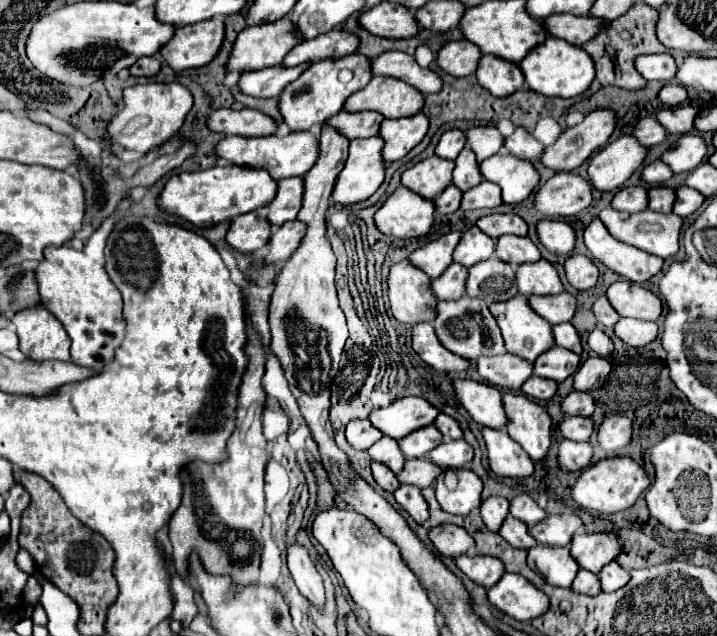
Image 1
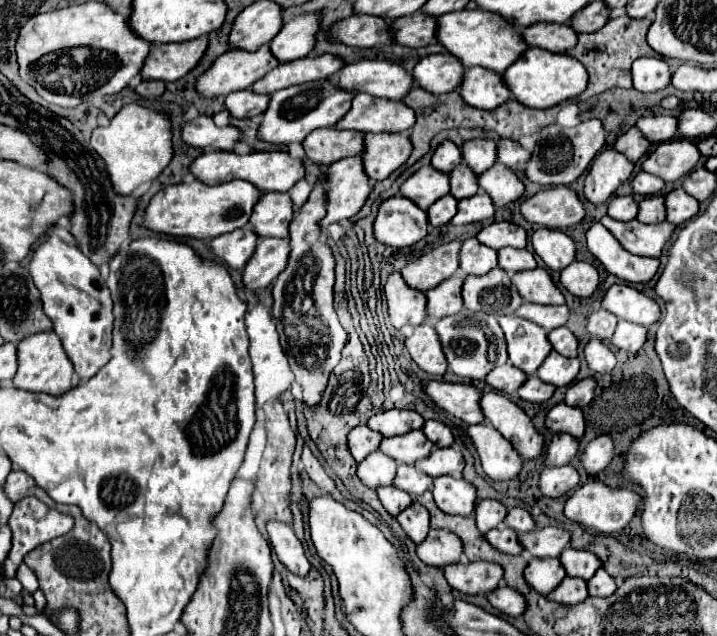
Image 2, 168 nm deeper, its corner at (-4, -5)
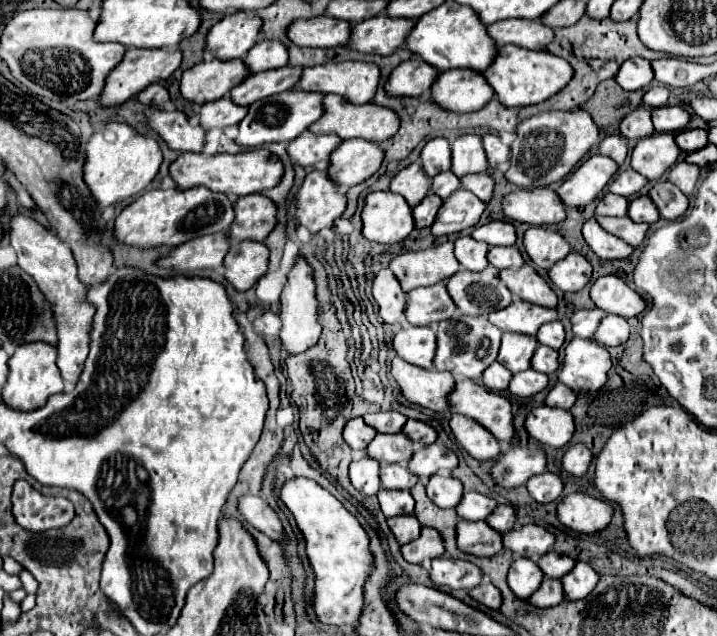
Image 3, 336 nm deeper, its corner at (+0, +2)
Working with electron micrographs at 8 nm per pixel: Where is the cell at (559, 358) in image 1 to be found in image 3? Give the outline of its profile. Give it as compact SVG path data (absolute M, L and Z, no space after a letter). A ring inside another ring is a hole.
M539 345L533 359L531 359L531 367L539 373L545 373L545 375L551 375L557 371L559 367L559 361L557 361L557 351L555 349L549 349L547 345Z

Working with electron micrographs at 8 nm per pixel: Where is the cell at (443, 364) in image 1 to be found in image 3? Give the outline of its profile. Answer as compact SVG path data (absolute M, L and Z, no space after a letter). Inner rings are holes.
M409 327L401 329L395 339L393 347L399 357L407 359L411 365L433 369L435 357L435 331L431 327Z

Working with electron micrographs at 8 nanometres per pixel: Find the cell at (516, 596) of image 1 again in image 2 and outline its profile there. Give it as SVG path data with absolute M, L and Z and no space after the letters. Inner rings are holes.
M501 584L487 598L491 606L497 608L501 614L517 618L517 616L523 616L523 608L527 608L527 600L523 600L523 596L519 596L519 592L513 592L513 590L515 588L507 588L505 584Z

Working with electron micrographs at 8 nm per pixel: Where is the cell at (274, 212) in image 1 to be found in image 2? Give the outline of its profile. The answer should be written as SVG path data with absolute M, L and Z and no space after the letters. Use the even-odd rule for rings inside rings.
M265 192L261 200L253 208L251 224L257 236L267 238L287 238L289 236L289 224L293 218L293 200L285 194Z

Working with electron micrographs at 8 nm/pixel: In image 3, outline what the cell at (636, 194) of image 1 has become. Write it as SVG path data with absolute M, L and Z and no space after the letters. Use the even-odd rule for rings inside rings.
M607 193L607 195L603 195L603 199L599 201L599 205L597 205L597 209L595 209L595 215L623 217L623 215L627 215L627 207L629 207L629 201L627 201L627 199L623 199L621 195Z

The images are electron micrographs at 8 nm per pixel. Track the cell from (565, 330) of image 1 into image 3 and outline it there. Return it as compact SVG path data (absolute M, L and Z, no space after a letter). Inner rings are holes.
M553 321L553 323L545 323L541 325L539 333L537 333L537 341L551 347L551 349L559 349L565 341L565 331L563 331L563 325L559 321Z

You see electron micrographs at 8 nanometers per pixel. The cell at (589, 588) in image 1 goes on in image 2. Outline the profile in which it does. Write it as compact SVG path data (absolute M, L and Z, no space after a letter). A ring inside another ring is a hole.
M565 578L551 594L549 598L559 602L559 604L579 604L589 596L587 592L587 582L579 578Z

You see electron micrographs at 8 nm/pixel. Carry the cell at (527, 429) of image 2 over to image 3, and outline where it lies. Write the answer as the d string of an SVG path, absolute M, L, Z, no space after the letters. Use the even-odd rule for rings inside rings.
M471 379L455 383L453 393L449 393L449 411L475 419L503 443L511 443L515 437L509 401Z

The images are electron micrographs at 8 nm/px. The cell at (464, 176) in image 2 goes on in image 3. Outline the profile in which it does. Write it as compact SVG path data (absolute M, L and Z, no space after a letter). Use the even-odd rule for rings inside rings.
M451 171L435 175L431 181L431 193L439 195L441 199L447 199L455 189L459 189L459 177L455 177Z

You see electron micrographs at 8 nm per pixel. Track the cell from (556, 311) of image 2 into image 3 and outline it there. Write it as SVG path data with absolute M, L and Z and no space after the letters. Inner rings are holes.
M513 301L509 307L495 311L489 315L489 321L507 333L519 333L535 337L537 329L543 323L555 321L557 311L555 309L543 309L539 305L531 305L527 301Z

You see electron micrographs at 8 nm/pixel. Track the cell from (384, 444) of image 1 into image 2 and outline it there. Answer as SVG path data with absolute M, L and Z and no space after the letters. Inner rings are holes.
M373 452L369 454L357 468L357 474L359 478L371 486L371 488L377 488L377 486L389 486L393 484L393 478L395 478L395 468L397 468L397 462L391 460L387 454L383 452Z

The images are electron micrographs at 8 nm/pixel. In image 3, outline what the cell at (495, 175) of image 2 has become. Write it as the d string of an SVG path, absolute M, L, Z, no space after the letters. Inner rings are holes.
M485 173L479 175L465 175L459 179L461 187L471 191L475 197L479 197L481 201L489 201L493 195L493 179Z

